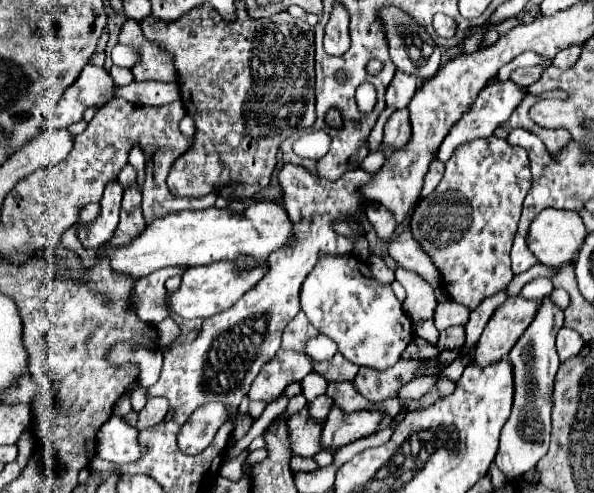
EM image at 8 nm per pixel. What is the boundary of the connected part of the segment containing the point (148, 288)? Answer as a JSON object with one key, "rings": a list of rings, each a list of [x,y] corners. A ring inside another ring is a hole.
{"rings":[[[163,267],[147,277],[143,277],[135,285],[133,293],[133,305],[137,315],[143,321],[149,321],[153,325],[158,324],[167,317],[170,317],[170,311],[166,303],[167,289],[165,281],[173,275],[183,275],[187,267]]]}

